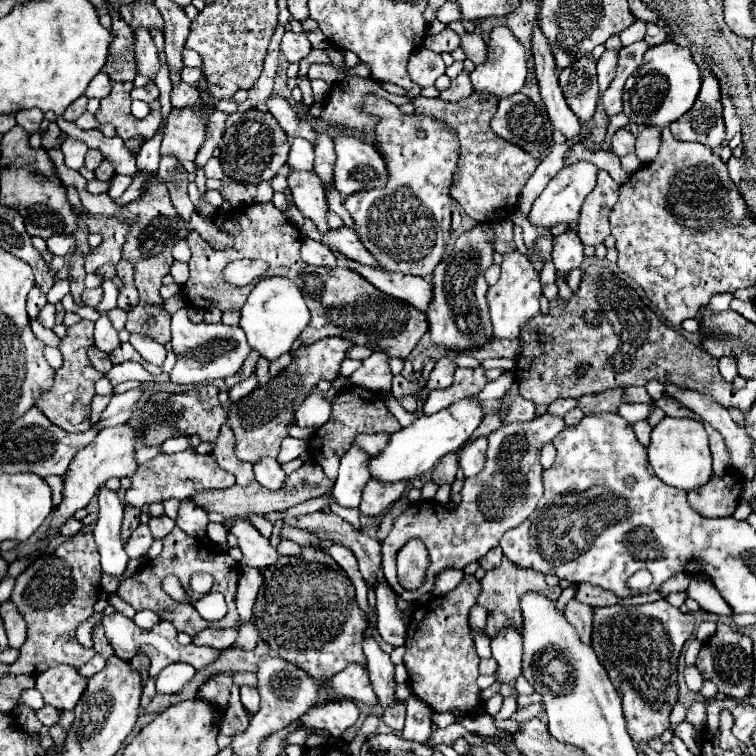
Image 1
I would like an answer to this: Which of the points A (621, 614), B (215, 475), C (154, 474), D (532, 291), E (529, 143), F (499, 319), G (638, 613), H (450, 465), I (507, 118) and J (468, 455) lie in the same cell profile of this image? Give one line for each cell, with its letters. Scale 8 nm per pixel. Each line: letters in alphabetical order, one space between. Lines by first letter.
A G
B C
D F
E I
H
J

